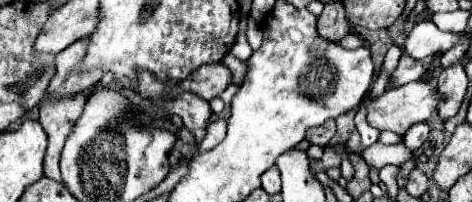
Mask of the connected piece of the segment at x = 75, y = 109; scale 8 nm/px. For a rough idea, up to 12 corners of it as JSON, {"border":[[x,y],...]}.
{"border":[[94,86],[68,98],[40,102],[50,140],[44,172],[62,182],[60,152]]}

